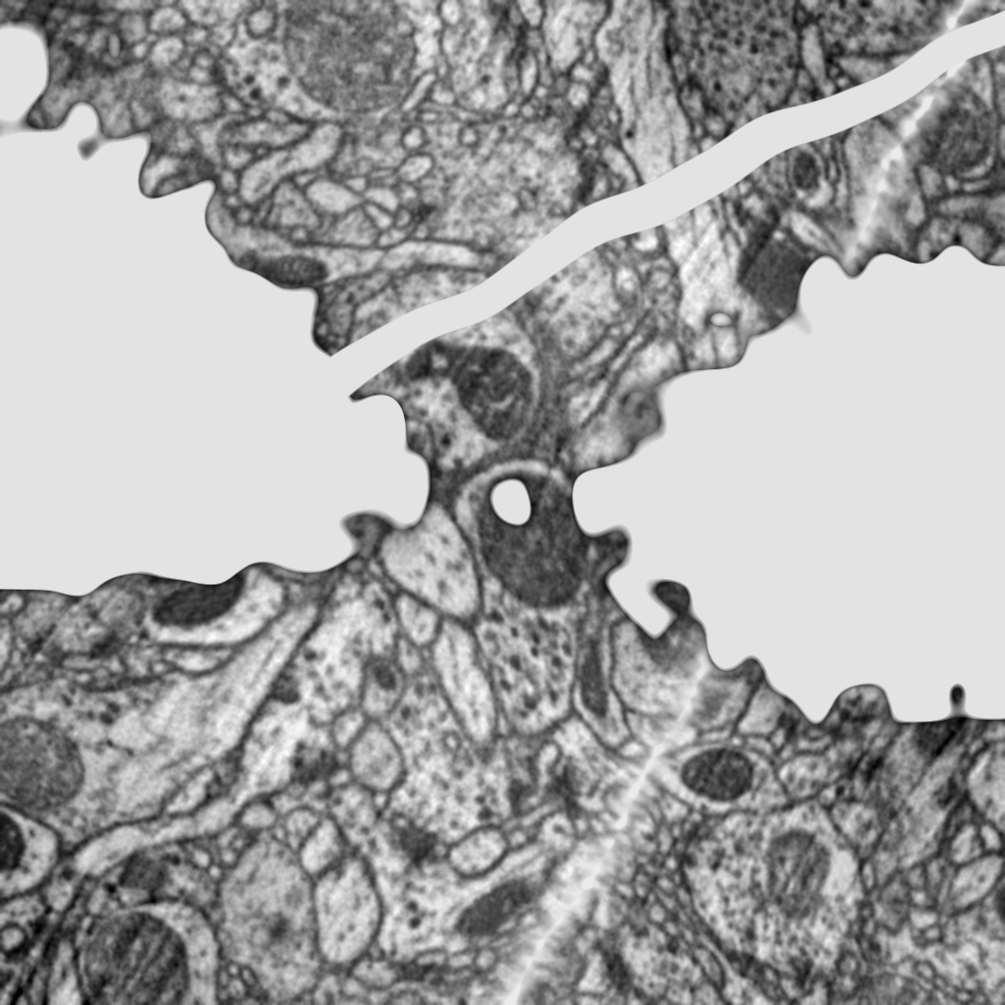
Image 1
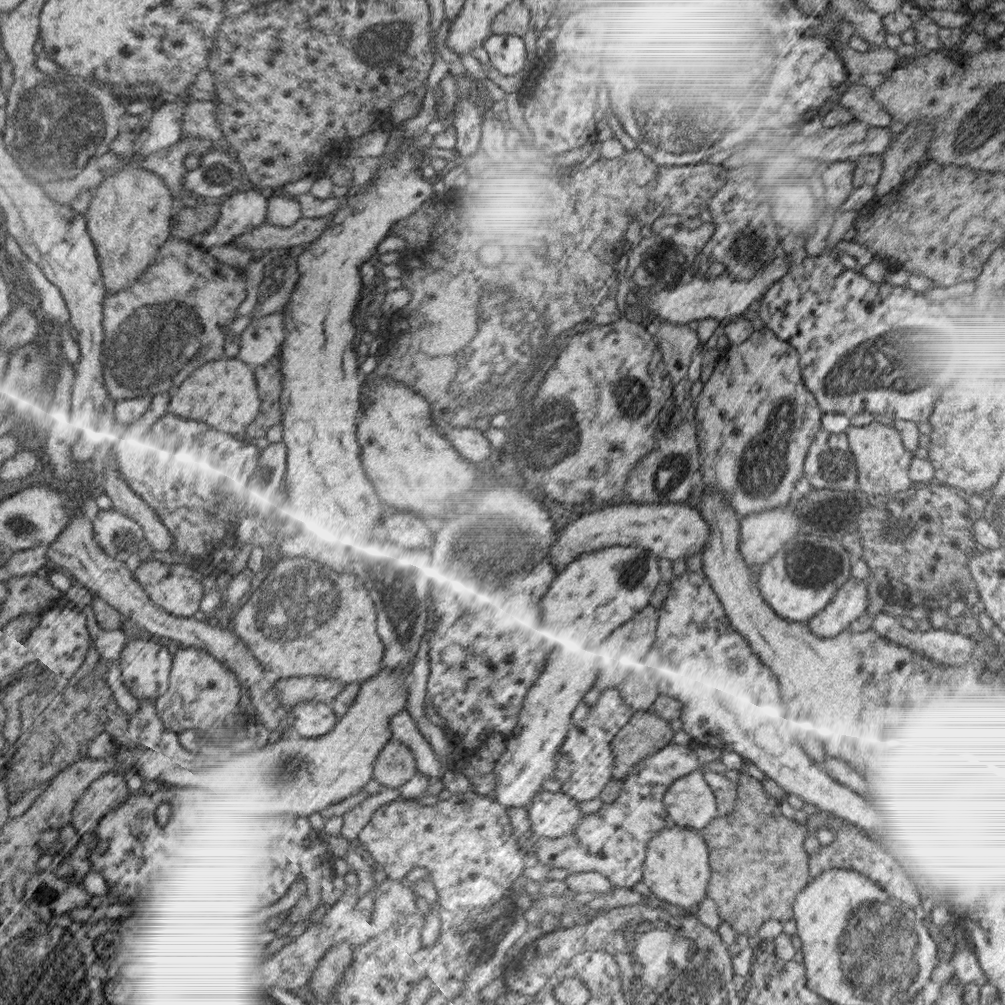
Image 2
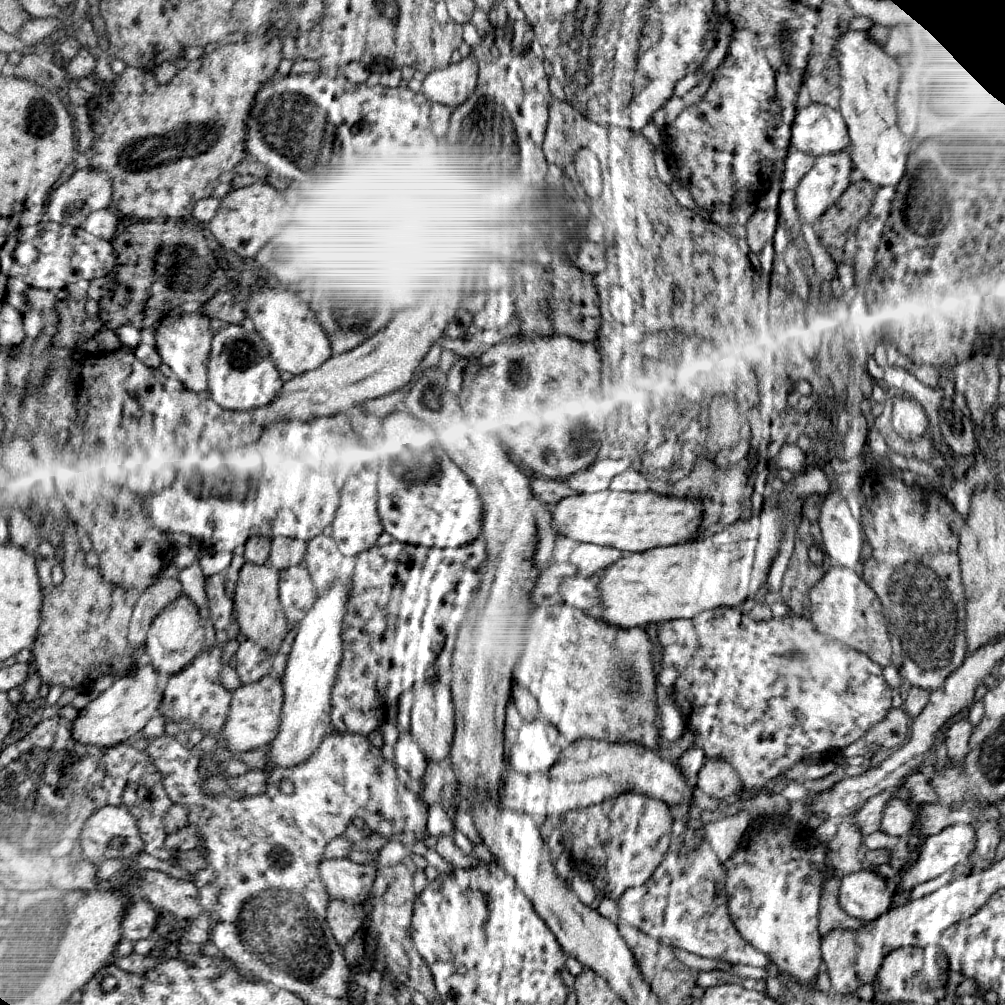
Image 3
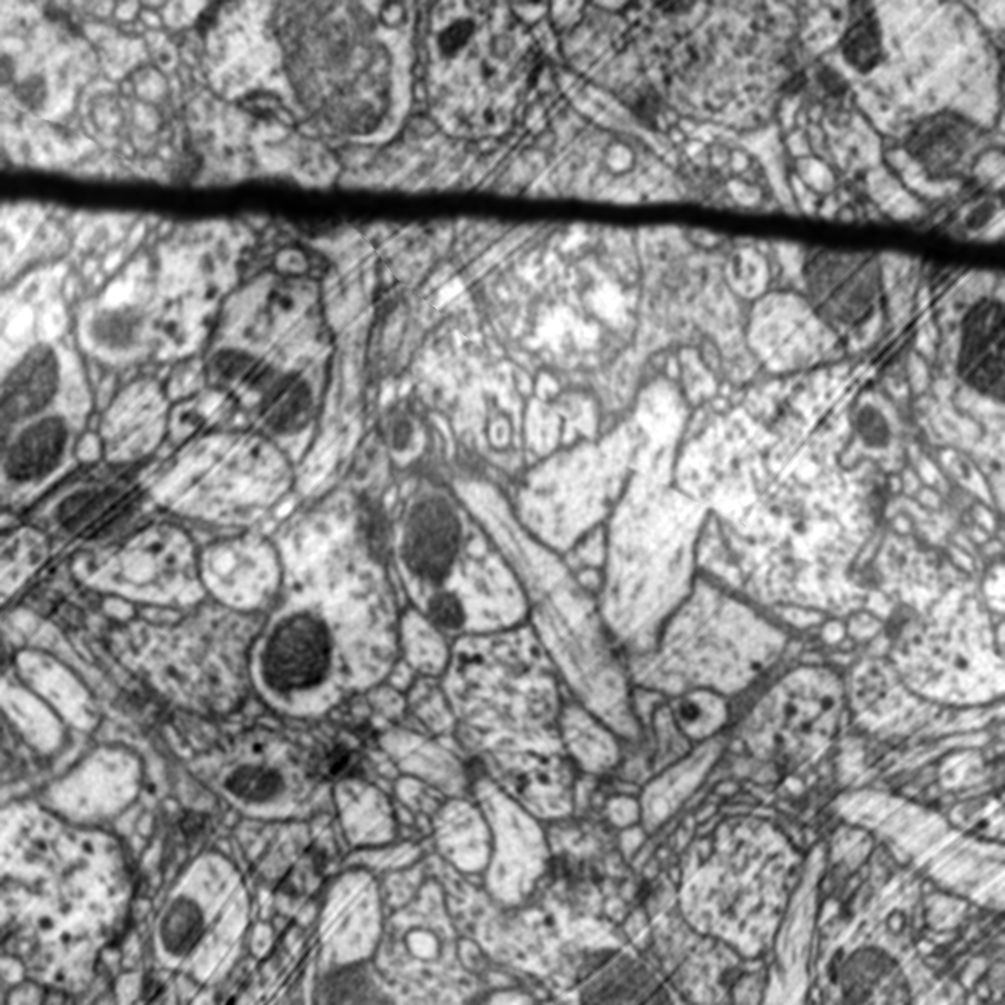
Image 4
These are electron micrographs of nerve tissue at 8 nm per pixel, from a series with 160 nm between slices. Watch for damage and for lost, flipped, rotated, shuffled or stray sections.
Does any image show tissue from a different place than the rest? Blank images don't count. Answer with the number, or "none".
none

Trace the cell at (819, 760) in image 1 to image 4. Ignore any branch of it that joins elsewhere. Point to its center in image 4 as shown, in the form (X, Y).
(879, 706)

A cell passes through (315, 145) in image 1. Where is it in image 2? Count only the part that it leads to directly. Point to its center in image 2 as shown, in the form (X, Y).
(791, 205)

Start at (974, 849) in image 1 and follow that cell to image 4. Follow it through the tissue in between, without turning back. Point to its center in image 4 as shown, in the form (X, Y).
(983, 815)

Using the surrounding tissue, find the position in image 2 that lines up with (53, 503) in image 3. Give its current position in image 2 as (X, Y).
(853, 813)

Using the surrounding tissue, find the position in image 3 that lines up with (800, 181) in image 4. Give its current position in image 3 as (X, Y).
(945, 425)

